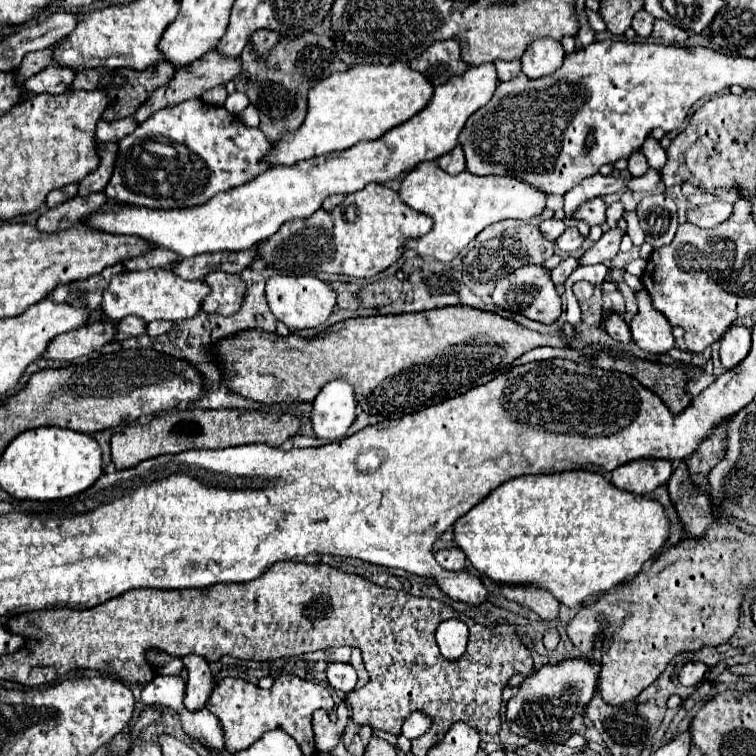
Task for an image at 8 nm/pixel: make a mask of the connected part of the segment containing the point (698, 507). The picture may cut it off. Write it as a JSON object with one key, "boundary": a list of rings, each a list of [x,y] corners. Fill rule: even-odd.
{"boundary":[[[681,462],[677,470],[673,472],[669,484],[667,484],[669,498],[677,510],[677,516],[687,532],[687,538],[701,538],[705,534],[707,524],[713,522],[711,518],[711,504],[707,492],[701,492],[697,486],[693,486],[689,472],[685,470],[685,464]]]}

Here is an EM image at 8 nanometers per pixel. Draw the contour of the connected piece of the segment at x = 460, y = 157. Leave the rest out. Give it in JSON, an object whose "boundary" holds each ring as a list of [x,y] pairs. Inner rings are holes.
{"boundary":[[[457,144],[457,148],[453,148],[449,152],[449,164],[445,168],[445,172],[449,174],[459,174],[465,170],[465,154],[463,154],[463,148]]]}

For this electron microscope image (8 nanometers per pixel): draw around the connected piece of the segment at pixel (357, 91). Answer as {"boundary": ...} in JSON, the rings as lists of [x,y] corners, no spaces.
{"boundary":[[[393,62],[389,66],[385,64],[359,64],[345,72],[333,74],[329,78],[323,78],[319,84],[315,84],[309,90],[309,112],[303,122],[303,126],[295,132],[287,132],[281,136],[281,140],[273,146],[273,150],[267,154],[267,160],[271,166],[291,166],[299,160],[307,160],[311,156],[321,156],[335,150],[347,150],[355,146],[361,140],[377,140],[391,128],[411,120],[415,114],[419,114],[433,96],[433,84],[421,76],[421,72],[409,68],[407,62]]]}

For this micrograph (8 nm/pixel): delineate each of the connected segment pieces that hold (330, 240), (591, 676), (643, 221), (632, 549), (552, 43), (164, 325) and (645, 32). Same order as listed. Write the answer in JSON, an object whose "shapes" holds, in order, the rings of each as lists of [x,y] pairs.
{"shapes":[[[[369,184],[355,194],[347,194],[331,212],[319,208],[307,220],[283,224],[275,236],[259,244],[259,258],[271,262],[283,274],[329,272],[371,278],[403,256],[407,240],[423,236],[431,228],[433,220],[403,204],[395,190],[383,184]]],[[[599,650],[595,652],[595,658],[593,660],[583,660],[583,658],[577,658],[577,660],[563,660],[559,662],[557,666],[543,666],[541,670],[533,672],[517,690],[517,694],[509,700],[507,704],[507,726],[513,734],[517,736],[525,736],[525,738],[531,738],[531,740],[537,740],[537,742],[545,742],[545,744],[563,744],[571,734],[583,730],[583,714],[585,714],[585,706],[587,702],[591,700],[595,688],[597,688],[597,678],[599,678]]],[[[667,194],[645,196],[637,204],[635,212],[639,216],[639,226],[645,232],[647,244],[651,244],[655,250],[671,244],[679,222],[675,202]]],[[[585,470],[507,480],[453,524],[457,548],[465,552],[477,572],[505,586],[531,584],[543,588],[567,608],[577,608],[585,598],[603,594],[639,574],[643,564],[665,544],[667,536],[669,522],[661,504],[613,488],[601,474]]],[[[549,38],[535,40],[521,58],[523,72],[533,80],[549,76],[551,72],[563,66],[563,58],[565,58],[565,50],[561,42]]],[[[153,320],[153,322],[149,322],[149,326],[147,326],[147,334],[149,334],[151,338],[155,338],[155,336],[159,336],[159,334],[169,332],[171,328],[175,328],[175,322],[171,322],[171,320]]],[[[641,10],[641,12],[637,12],[635,18],[633,18],[633,30],[635,30],[639,36],[647,38],[647,36],[651,36],[651,32],[653,32],[653,22],[655,22],[655,18],[653,18],[649,12]]]]}

